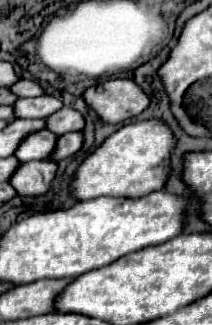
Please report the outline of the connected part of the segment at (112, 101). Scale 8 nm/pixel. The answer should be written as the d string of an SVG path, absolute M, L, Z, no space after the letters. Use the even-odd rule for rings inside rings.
M129 78L107 80L91 86L85 90L83 98L107 124L131 120L151 104L151 98L141 90L141 86Z

